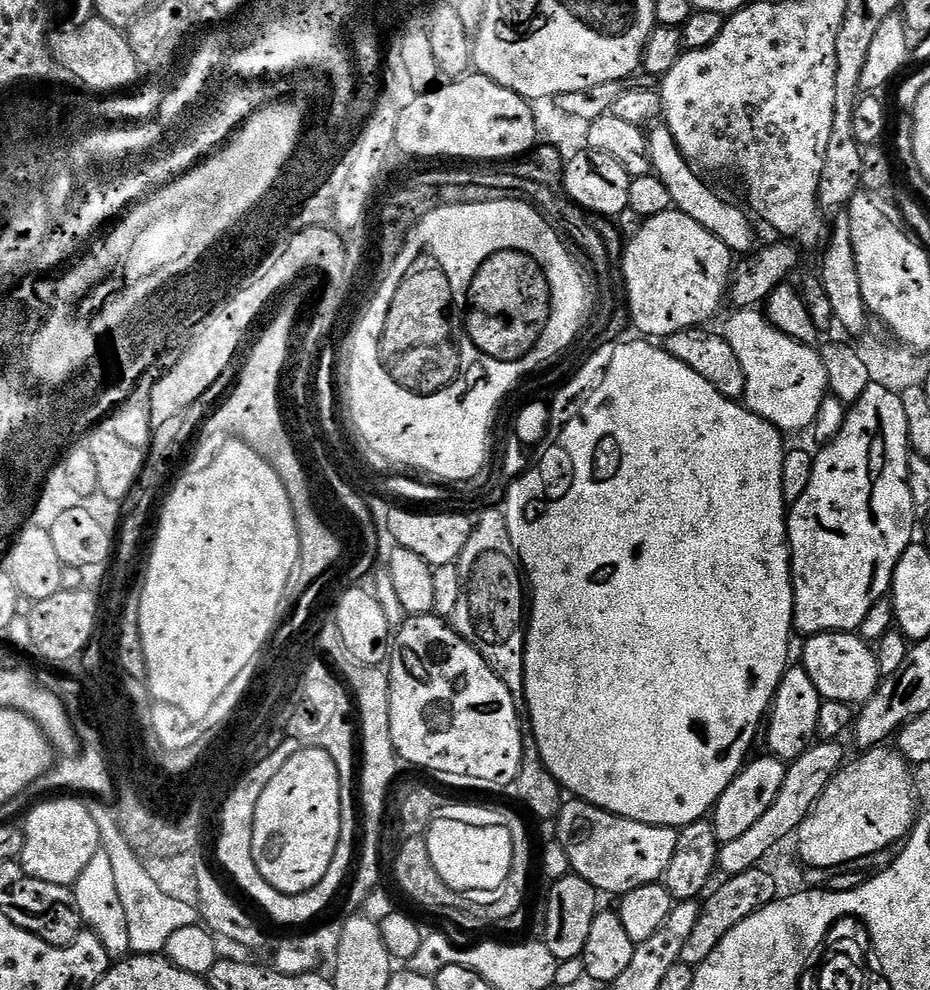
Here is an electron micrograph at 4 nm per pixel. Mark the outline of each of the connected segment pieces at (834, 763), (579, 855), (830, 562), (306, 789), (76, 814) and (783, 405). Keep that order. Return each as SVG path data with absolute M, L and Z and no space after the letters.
M816 742L808 751L791 761L784 773L784 781L778 796L764 814L746 830L746 834L734 838L734 842L720 844L718 848L718 868L725 877L734 874L742 874L742 870L750 870L757 867L763 861L764 855L771 848L786 838L793 835L800 823L808 817L808 811L816 804L816 799L826 790L826 786L836 775L838 769L845 763L846 755L836 742Z
M568 798L561 803L554 827L555 839L566 852L571 871L586 878L586 882L596 887L597 893L609 892L613 898L619 898L638 886L657 883L670 864L680 837L677 829L615 816L613 812L579 798Z
M870 383L865 392L857 401L847 409L842 430L833 440L829 440L815 453L812 461L812 473L810 474L810 486L787 509L788 522L788 551L792 561L792 623L797 633L804 632L805 637L815 636L817 632L850 632L855 633L859 629L862 618L870 614L870 606L885 599L892 587L892 575L899 556L903 554L909 544L913 543L912 516L914 509L910 498L910 486L908 485L908 457L910 445L908 442L908 427L906 426L906 410L902 410L902 398L899 392L886 390L884 386Z
M301 747L270 778L262 798L258 798L258 810L254 810L252 853L262 878L274 890L291 896L318 886L326 870L330 870L334 850L338 850L342 838L341 814L342 790L334 758L321 748Z
M54 798L33 803L27 809L22 820L25 845L22 846L18 862L24 867L26 874L30 874L34 878L42 878L42 882L72 886L89 865L95 852L102 848L100 831L83 799L52 799Z
M736 310L733 316L725 322L722 327L724 340L730 344L730 350L734 352L734 358L742 368L744 375L744 395L743 403L748 411L755 416L760 416L762 420L770 422L781 433L804 432L814 422L814 414L818 414L818 406L824 401L824 397L829 395L826 369L822 364L819 351L810 345L804 345L792 337L779 332L768 323L768 317L760 310Z

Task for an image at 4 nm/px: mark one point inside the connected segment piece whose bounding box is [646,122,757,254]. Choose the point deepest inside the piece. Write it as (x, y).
(728, 223)

